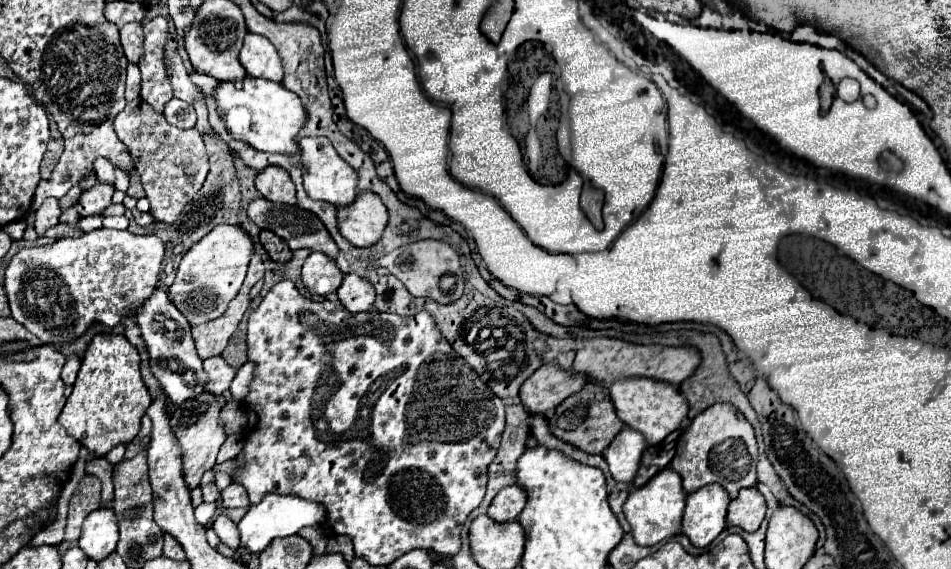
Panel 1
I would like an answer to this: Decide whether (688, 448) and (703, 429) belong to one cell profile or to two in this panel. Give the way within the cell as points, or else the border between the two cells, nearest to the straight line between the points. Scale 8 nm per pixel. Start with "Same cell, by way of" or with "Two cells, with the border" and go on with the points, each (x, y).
Same cell, by way of (699, 440)

